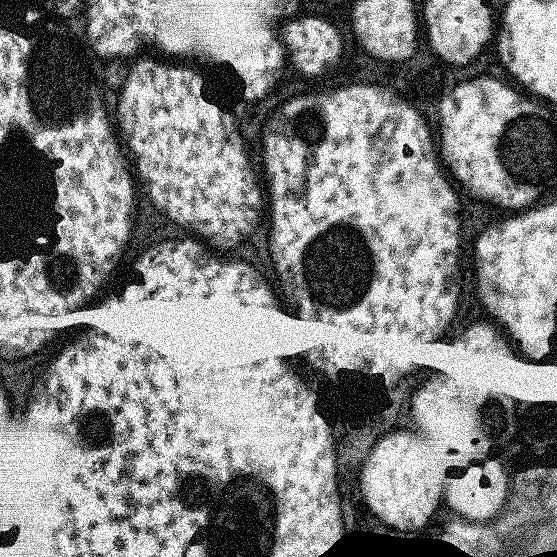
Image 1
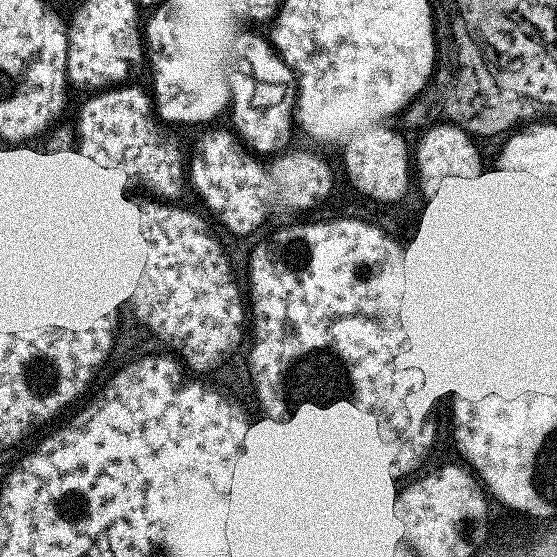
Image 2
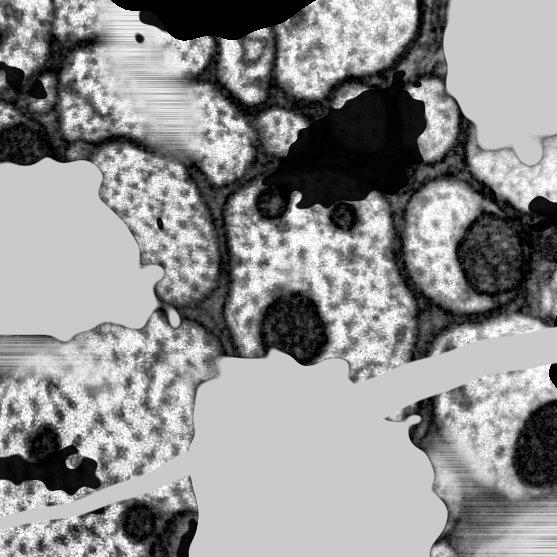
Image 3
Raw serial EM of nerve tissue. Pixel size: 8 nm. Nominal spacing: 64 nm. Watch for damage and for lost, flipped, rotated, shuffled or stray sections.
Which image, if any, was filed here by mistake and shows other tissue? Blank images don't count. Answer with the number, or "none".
none

